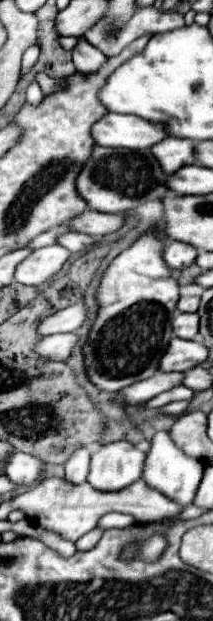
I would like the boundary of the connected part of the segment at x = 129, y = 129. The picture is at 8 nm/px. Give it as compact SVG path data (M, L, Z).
M106 114L94 128L92 136L98 146L110 148L152 148L168 138L166 124L150 122L132 114Z

